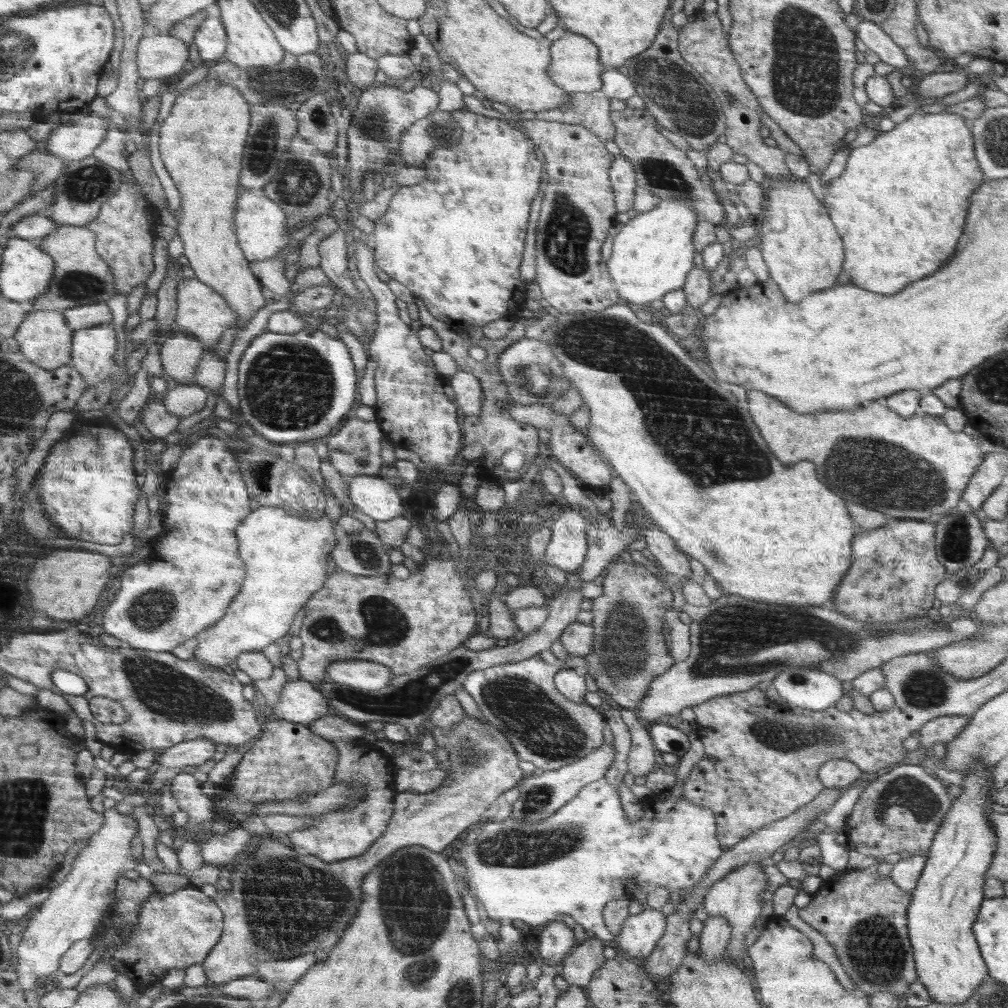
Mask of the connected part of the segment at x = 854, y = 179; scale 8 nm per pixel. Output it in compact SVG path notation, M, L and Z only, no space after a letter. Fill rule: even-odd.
M946 111L936 114L916 112L905 121L897 124L892 130L886 133L881 132L868 145L851 149L844 171L824 186L823 192L826 207L829 208L830 216L834 224L837 224L838 232L841 233L846 247L844 270L850 276L850 283L856 284L859 288L869 289L870 292L894 295L911 283L921 280L924 276L932 275L941 270L942 266L950 260L950 254L956 250L958 238L962 236L962 228L966 224L966 214L968 214L968 208L970 208L970 196L974 194L976 188L982 186L982 182L984 182L982 174L984 174L984 170L977 159L976 141L973 137L972 128L970 128L970 122L966 121L961 115Z

